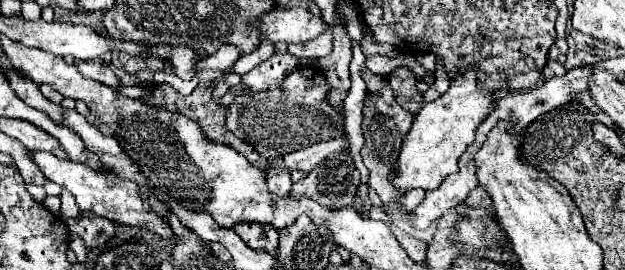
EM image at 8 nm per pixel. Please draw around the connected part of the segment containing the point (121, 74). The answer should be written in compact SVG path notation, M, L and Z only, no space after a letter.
M112 62L106 66L121 79L123 85L136 86L141 84L136 75L126 73L124 70L117 68Z

